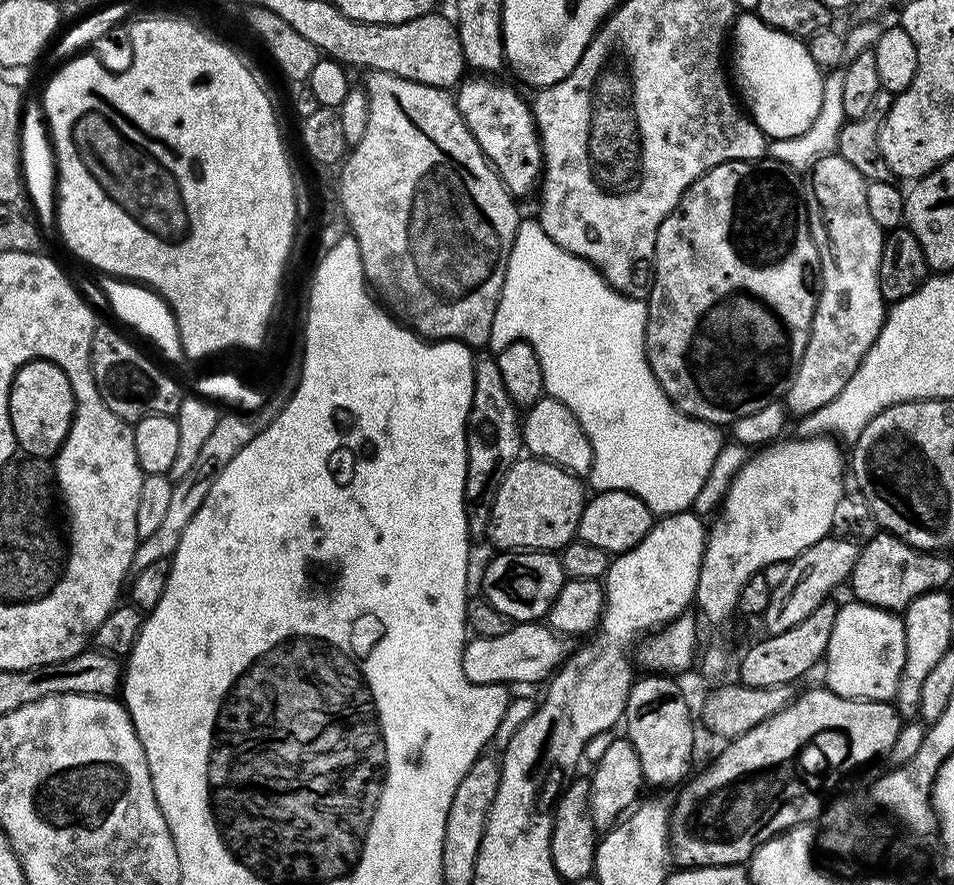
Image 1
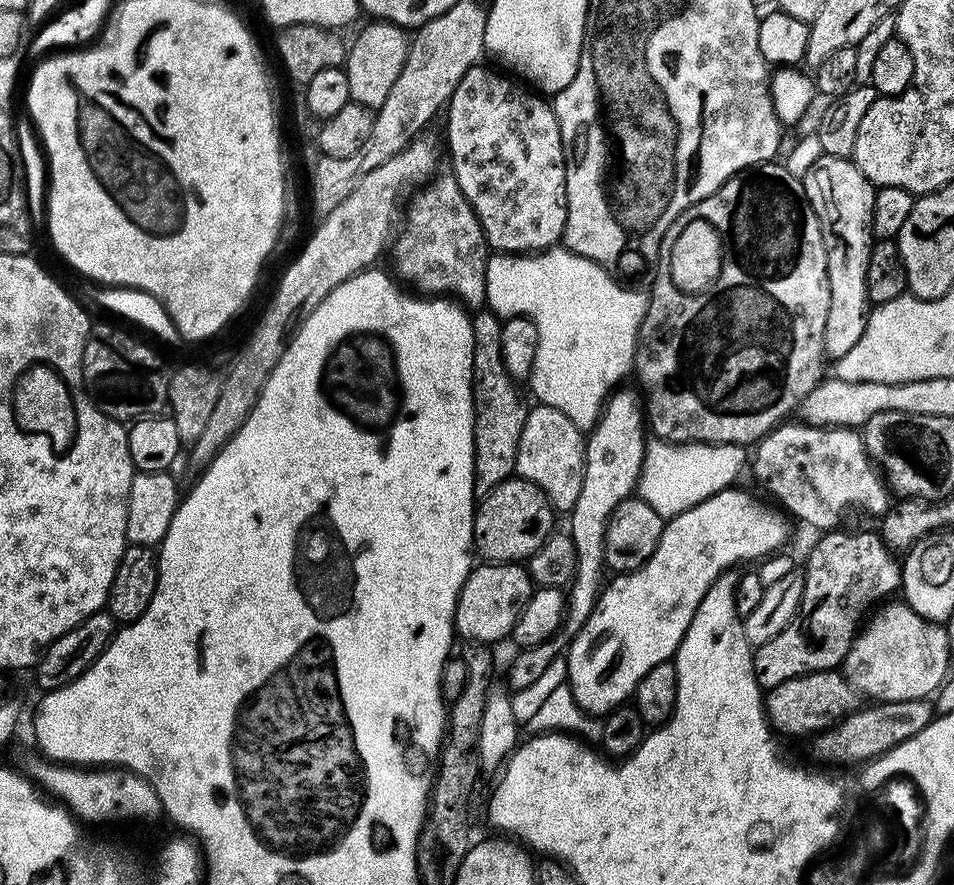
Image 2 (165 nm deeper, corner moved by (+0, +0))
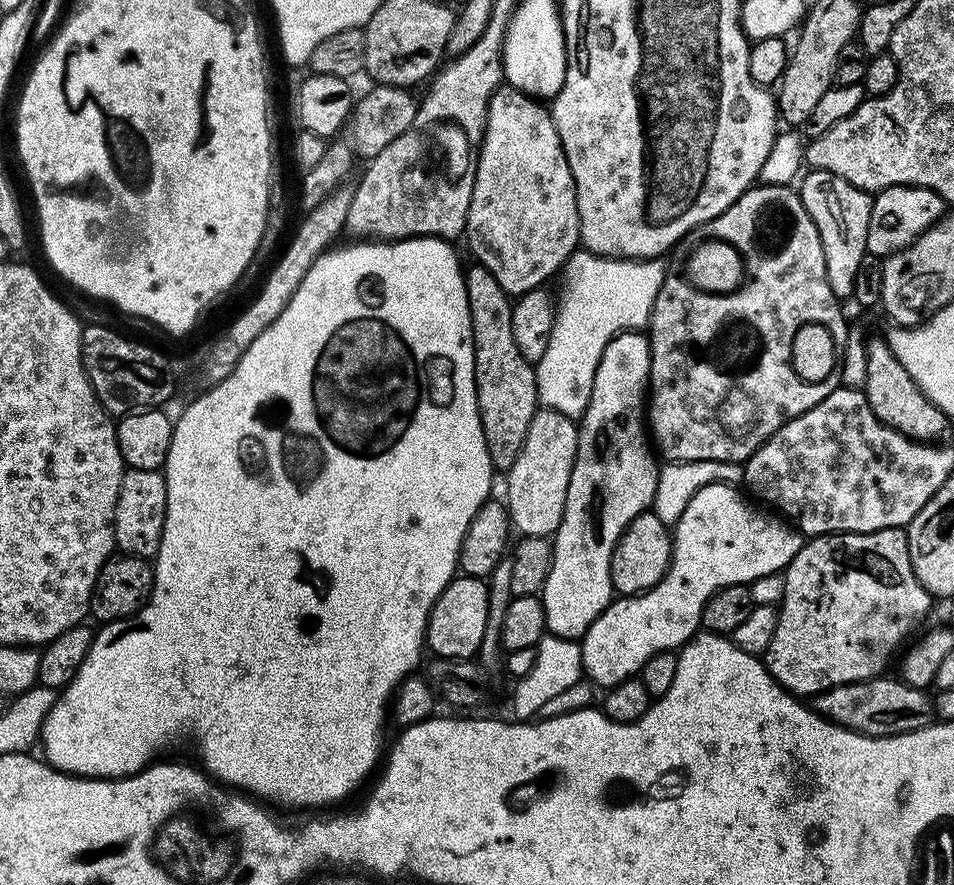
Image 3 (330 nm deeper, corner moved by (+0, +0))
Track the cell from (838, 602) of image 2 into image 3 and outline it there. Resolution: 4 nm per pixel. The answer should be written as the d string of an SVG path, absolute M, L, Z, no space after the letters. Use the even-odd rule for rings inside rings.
M887 528L877 532L834 532L831 536L814 536L800 547L795 558L784 569L784 597L779 602L778 630L774 630L774 638L770 638L770 646L763 654L763 661L768 667L768 673L774 677L786 691L797 698L814 698L819 692L833 688L839 684L873 680L876 676L883 676L889 671L888 663L896 656L896 651L903 649L909 643L908 635L911 632L921 631L920 623L928 616L934 604L934 598L918 582L910 562L908 549L908 534L904 528Z

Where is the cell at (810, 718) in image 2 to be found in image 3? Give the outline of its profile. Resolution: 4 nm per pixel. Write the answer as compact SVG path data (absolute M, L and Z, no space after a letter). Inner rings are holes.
M885 674L873 680L828 688L814 697L814 710L830 723L863 736L901 736L927 728L934 720L933 697L927 696L925 689L908 685L903 678L895 678Z

